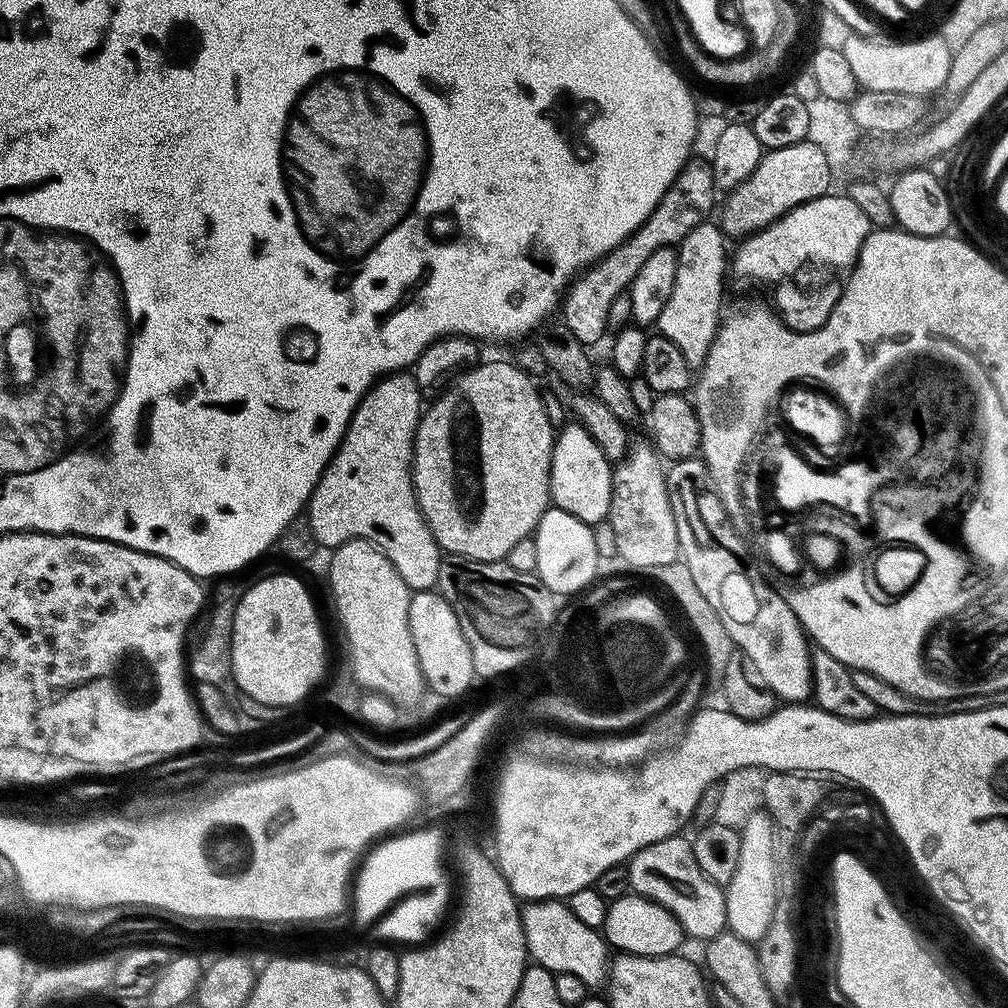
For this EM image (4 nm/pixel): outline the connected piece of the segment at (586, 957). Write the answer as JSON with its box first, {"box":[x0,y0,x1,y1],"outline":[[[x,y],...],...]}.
{"box":[520,899,610,990],"outline":[[[563,899],[525,903],[520,910],[520,921],[528,955],[535,963],[549,968],[554,974],[575,974],[592,990],[605,983],[610,963],[609,945],[597,929],[586,926],[572,913]]]}

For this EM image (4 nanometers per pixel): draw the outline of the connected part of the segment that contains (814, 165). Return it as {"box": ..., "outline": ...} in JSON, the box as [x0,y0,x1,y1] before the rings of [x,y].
{"box":[718,139,834,238],"outline":[[[808,139],[794,146],[773,148],[765,151],[760,157],[758,166],[743,180],[738,187],[731,189],[724,200],[724,209],[720,212],[718,223],[725,237],[743,238],[772,224],[784,216],[791,208],[805,204],[807,200],[816,200],[829,195],[828,188],[834,184],[830,164],[817,145]]]}

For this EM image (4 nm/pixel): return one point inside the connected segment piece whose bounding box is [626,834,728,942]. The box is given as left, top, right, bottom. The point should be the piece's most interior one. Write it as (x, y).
(666, 872)

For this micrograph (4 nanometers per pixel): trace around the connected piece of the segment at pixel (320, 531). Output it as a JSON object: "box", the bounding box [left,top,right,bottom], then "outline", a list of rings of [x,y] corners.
{"box":[306,370,442,590],"outline":[[[400,370],[376,381],[354,410],[344,437],[336,447],[332,461],[324,468],[306,505],[306,519],[314,530],[317,545],[335,550],[347,540],[369,540],[383,552],[384,557],[398,570],[398,574],[412,590],[436,588],[438,570],[442,563],[442,549],[437,544],[424,515],[416,505],[416,493],[412,491],[412,438],[422,415],[420,404],[422,389],[415,375]]]}

